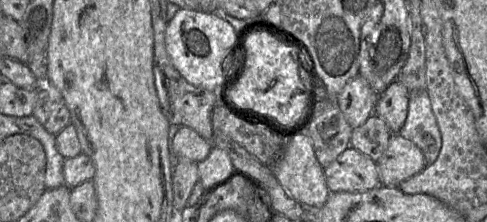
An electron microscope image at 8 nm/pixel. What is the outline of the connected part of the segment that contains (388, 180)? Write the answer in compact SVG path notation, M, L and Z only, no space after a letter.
M392 134L386 151L376 162L381 185L399 187L427 165L422 151L400 134Z

